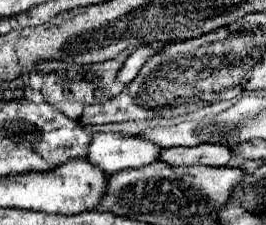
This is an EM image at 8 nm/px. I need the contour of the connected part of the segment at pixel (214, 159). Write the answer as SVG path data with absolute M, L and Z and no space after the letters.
M197 145L197 147L173 147L163 149L161 159L169 165L227 165L231 151L225 145Z

